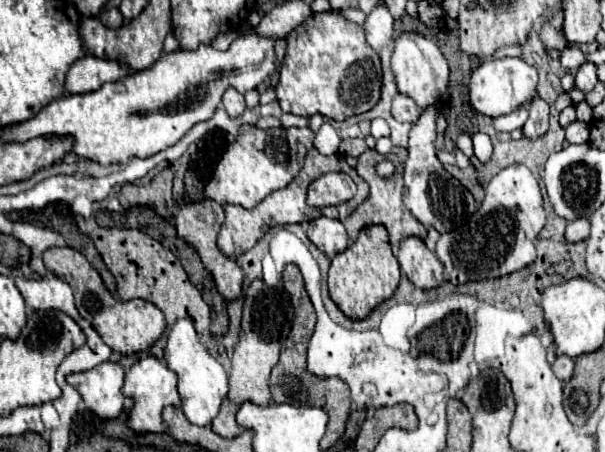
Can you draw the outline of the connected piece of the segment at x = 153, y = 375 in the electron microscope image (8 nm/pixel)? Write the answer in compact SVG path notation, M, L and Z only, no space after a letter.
M144 357L138 363L134 363L130 367L130 371L126 373L126 381L124 381L124 395L134 399L134 407L128 415L128 427L136 433L166 433L166 423L162 421L162 409L166 405L180 405L180 397L176 391L176 373L170 371L162 361L158 361L156 357Z

